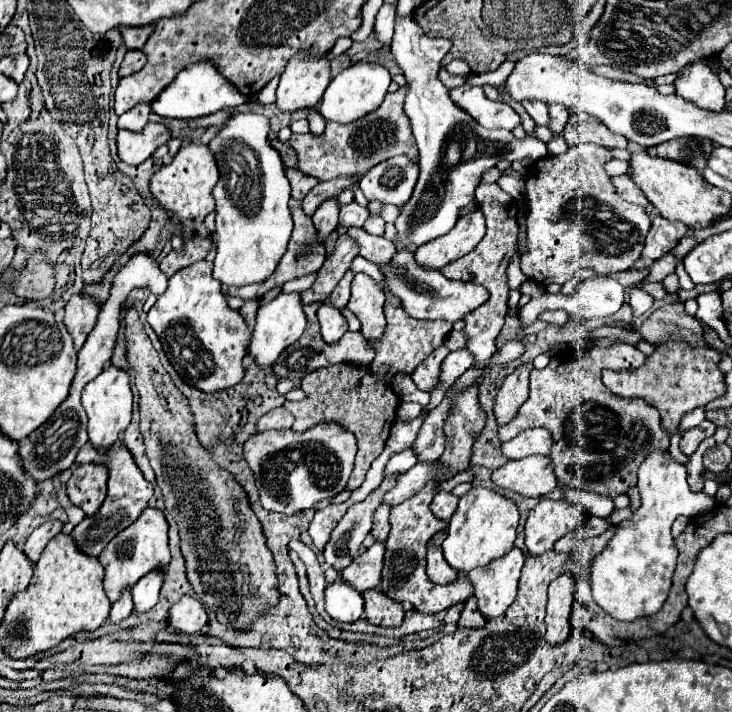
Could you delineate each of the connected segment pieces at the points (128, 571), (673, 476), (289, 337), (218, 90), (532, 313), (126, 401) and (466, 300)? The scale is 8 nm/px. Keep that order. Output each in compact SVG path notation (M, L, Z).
M146 508L136 522L132 522L128 528L118 532L108 546L100 554L100 564L104 566L104 590L110 602L120 600L122 592L126 588L132 588L142 576L146 576L152 570L166 570L170 564L170 548L168 548L168 522L160 510Z
M652 452L638 470L640 508L618 524L604 550L592 558L590 588L594 602L612 618L632 622L636 618L656 614L666 602L678 550L670 534L670 526L678 516L704 516L716 506L710 496L694 494L686 482L686 466L676 464L668 452Z
M296 292L294 294L280 294L272 302L260 306L258 316L256 316L256 324L252 328L252 338L248 344L248 354L254 358L254 364L260 370L264 370L266 384L270 388L276 387L276 376L274 376L272 368L274 368L278 356L300 338L300 334L304 332L304 326L306 326L306 316L304 316L304 310L300 304L300 294L296 294Z
M190 64L190 68L184 68L174 78L174 82L168 88L164 88L162 94L154 100L152 112L162 118L190 120L190 118L214 114L224 108L236 108L244 102L248 102L248 98L242 96L224 76L220 76L220 72L214 72L214 68L210 68L210 64Z
M596 276L596 278L588 278L580 284L580 288L572 294L572 296L564 296L564 294L550 294L544 290L544 286L538 286L534 280L526 280L522 284L522 294L530 294L532 300L520 308L520 328L528 328L530 324L534 323L536 316L542 310L564 310L568 314L580 314L586 320L590 318L608 318L614 312L620 310L620 306L624 304L624 288L618 284L618 280L608 278L608 276Z
M114 366L104 368L100 376L96 376L82 392L82 406L88 414L88 440L96 450L106 452L110 446L120 442L122 434L126 432L130 420L132 420L132 390L130 390L130 378L124 370L118 370Z
M398 252L398 256L394 256L394 260L386 268L382 268L382 272L386 276L386 288L390 292L394 292L402 300L402 308L412 318L422 318L422 320L442 318L442 320L458 322L468 312L482 306L490 296L490 292L484 286L454 282L454 280L444 278L438 270L422 270L422 268L418 268L414 264L412 252Z

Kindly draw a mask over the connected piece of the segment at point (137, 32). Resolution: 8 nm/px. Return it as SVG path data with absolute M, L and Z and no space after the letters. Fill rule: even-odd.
M146 26L146 28L124 28L122 30L122 38L124 38L124 44L128 50L140 50L148 36L152 34L152 26Z

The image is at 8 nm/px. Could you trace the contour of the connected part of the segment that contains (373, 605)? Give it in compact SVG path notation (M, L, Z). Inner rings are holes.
M370 590L362 596L364 596L364 618L370 624L384 628L394 628L402 624L404 620L402 604L394 604L394 600L386 600L378 590Z

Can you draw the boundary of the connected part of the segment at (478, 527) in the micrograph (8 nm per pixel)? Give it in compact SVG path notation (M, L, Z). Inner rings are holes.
M488 488L468 490L460 502L458 510L450 520L448 536L442 542L442 552L446 562L458 572L470 572L478 566L488 566L492 560L502 558L512 550L518 528L518 508L512 500L496 494Z

